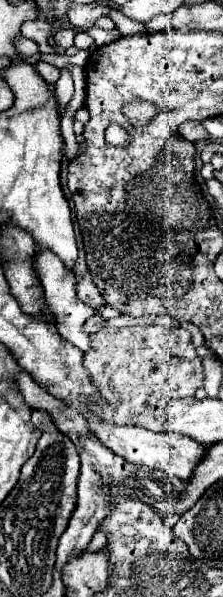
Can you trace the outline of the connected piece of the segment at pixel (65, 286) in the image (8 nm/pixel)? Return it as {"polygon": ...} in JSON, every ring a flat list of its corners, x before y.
{"polygon":[[42,251,42,255,38,255,38,259,36,259,36,271,38,271,38,277,40,277,44,293,46,293,46,303,50,307,50,311,54,313,54,317,56,317,58,333,66,341,74,343,78,349,88,351,90,349,90,339,88,339,86,333,82,333,82,325,84,325,86,319,90,319,94,315,94,309,88,307,86,303,82,303,78,299,74,271,66,271,66,267,62,267,62,261,52,251]]}

